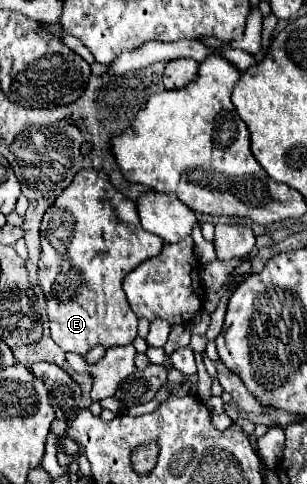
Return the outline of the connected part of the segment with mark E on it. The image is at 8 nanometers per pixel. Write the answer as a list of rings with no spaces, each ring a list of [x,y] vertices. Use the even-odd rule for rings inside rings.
[[[81,170],[73,182],[55,198],[47,208],[41,222],[41,260],[37,282],[43,290],[51,338],[65,352],[85,356],[91,348],[103,346],[125,346],[131,344],[137,336],[137,316],[131,312],[125,292],[121,288],[123,278],[135,270],[147,258],[153,258],[161,252],[163,240],[155,234],[149,234],[137,224],[135,202],[125,198],[111,182],[105,172]]]

